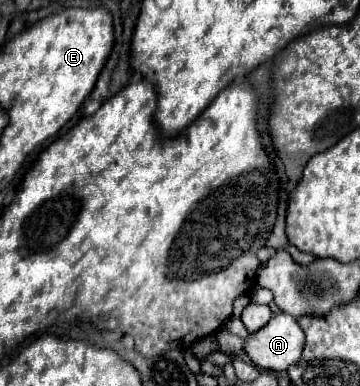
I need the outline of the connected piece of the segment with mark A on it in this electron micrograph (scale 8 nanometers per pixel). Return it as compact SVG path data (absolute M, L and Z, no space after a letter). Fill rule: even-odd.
M276 314L254 334L248 334L244 352L248 358L266 370L286 370L300 360L304 348L304 332L290 314Z

